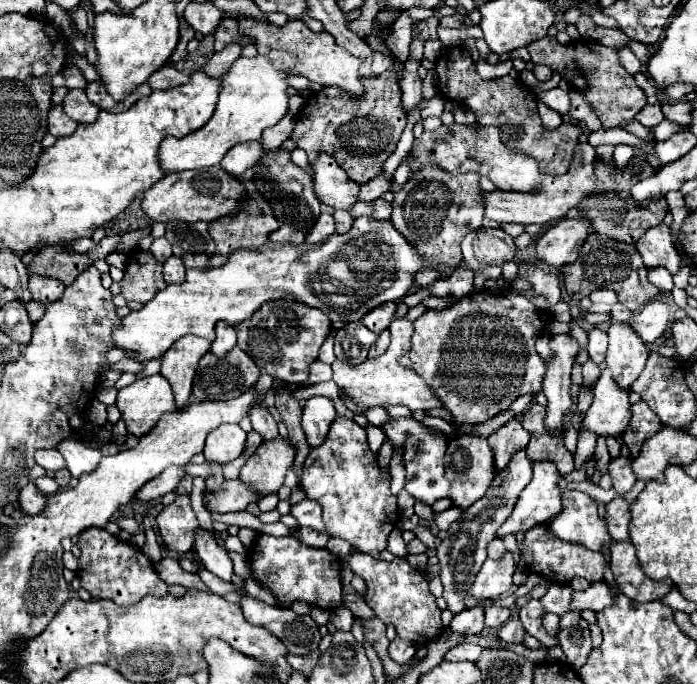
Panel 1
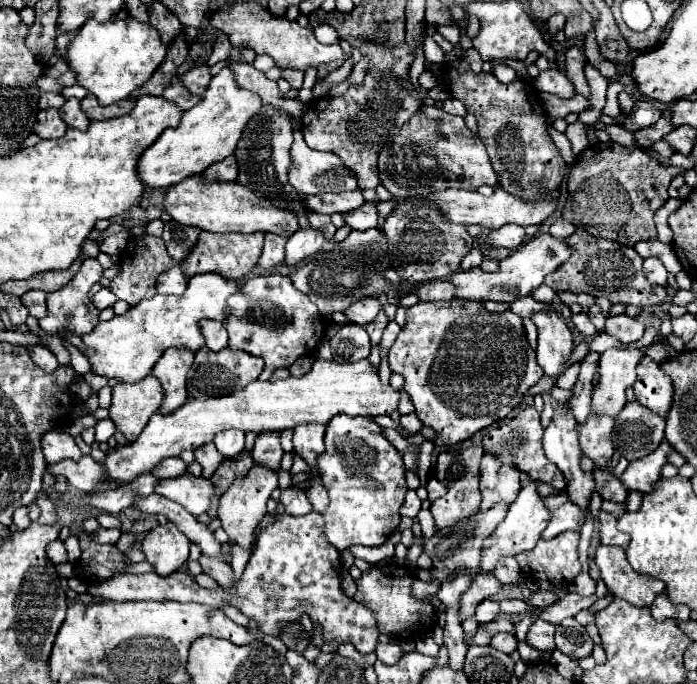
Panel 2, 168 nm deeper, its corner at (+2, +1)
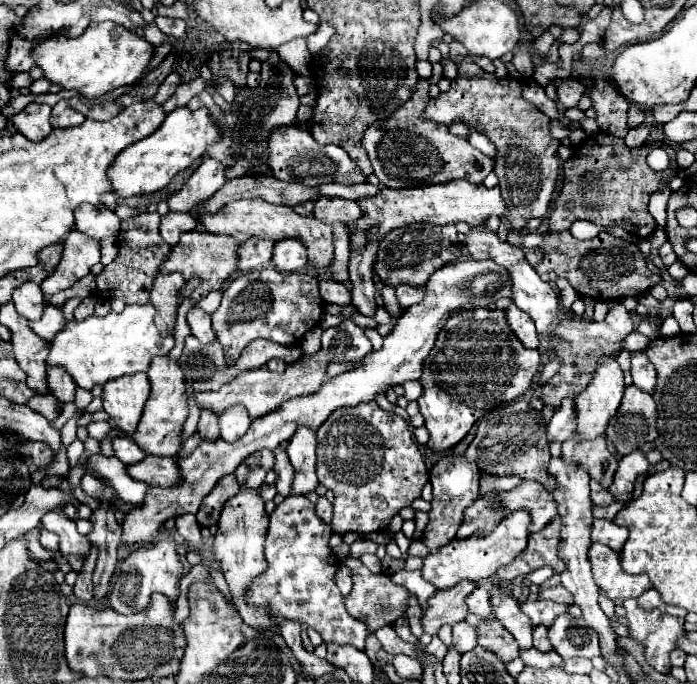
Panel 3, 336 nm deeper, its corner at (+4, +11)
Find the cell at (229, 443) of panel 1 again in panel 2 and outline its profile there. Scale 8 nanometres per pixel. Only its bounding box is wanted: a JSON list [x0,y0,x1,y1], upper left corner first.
[213,429,245,457]

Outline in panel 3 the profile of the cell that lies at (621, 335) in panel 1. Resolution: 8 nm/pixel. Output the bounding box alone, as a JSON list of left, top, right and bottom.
[575,357,625,439]

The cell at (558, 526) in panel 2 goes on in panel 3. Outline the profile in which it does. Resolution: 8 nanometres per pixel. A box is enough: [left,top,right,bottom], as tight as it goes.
[499,481,557,533]

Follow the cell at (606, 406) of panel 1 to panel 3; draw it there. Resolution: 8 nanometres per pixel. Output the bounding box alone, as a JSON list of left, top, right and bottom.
[561,431,617,487]

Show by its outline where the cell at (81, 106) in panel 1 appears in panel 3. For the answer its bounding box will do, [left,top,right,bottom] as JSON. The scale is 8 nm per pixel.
[51,99,85,127]

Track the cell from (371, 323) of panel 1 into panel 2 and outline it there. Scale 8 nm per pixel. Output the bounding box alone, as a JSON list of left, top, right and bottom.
[345,297,381,325]

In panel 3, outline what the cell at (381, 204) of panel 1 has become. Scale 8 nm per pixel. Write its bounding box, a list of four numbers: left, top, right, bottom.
[315,199,361,225]

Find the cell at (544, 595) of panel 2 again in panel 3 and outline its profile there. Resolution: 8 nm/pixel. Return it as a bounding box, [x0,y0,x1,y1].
[539,585,573,605]

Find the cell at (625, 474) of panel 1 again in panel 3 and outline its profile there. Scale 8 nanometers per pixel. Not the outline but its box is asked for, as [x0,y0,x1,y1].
[591,481,615,505]

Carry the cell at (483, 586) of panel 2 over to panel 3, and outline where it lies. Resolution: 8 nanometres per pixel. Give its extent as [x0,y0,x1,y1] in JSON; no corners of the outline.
[423,581,477,635]

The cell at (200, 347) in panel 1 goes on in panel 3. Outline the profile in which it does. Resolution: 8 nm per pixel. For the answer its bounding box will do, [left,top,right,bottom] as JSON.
[133,355,189,457]

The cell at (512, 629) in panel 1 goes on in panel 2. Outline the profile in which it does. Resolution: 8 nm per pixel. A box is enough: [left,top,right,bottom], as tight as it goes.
[491,633,517,655]

